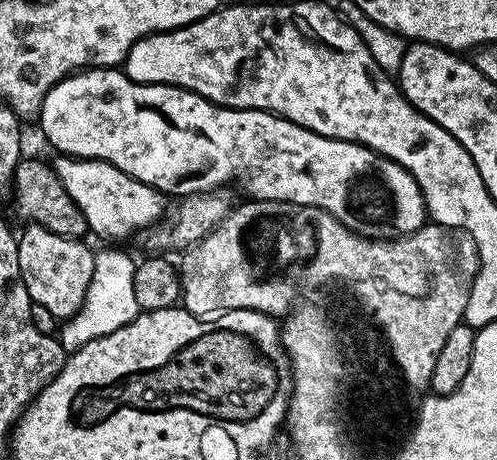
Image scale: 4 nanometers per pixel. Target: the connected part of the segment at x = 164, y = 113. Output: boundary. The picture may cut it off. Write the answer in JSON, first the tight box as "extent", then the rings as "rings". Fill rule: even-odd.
{"extent":[38,68,428,240],"rings":[[[84,68],[60,78],[45,96],[38,122],[60,155],[108,162],[165,196],[209,194],[236,178],[252,199],[321,208],[328,219],[336,218],[345,229],[351,230],[347,232],[372,240],[403,238],[420,230],[428,217],[419,185],[411,173],[367,146],[326,138],[268,110],[217,106],[180,86],[135,82],[119,68]]]}

